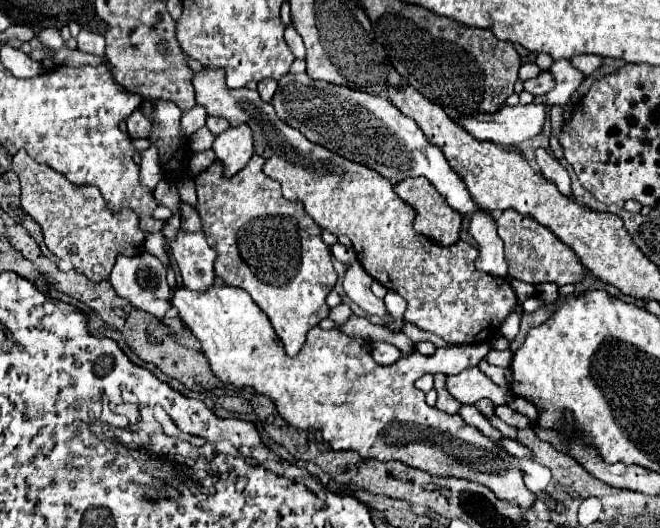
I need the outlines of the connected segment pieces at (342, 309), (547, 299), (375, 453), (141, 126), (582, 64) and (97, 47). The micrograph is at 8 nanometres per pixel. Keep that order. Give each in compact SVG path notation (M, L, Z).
M341 303L341 305L337 305L337 307L333 307L333 309L331 309L331 315L329 315L329 317L335 321L335 325L337 325L337 327L341 327L341 325L351 317L351 313L353 313L353 311L349 309L349 305Z
M542 283L536 286L537 297L546 305L558 299L558 286L555 283Z
M211 287L205 293L175 289L171 305L179 309L183 323L199 339L205 357L211 363L213 373L223 381L235 387L251 387L255 393L265 395L273 401L279 415L297 429L319 429L323 439L335 451L357 451L361 457L371 457L379 461L401 461L409 467L427 471L429 475L441 477L459 477L467 481L481 483L489 487L499 499L515 501L521 509L529 509L535 501L543 501L549 509L557 509L557 499L549 493L539 491L531 493L523 483L523 471L519 465L513 465L509 453L503 447L497 447L477 428L468 425L455 414L450 415L439 409L433 409L426 403L425 393L417 390L415 381L423 373L461 373L467 367L473 367L483 359L491 349L489 345L467 345L467 347L445 347L437 349L433 357L421 353L411 353L399 357L395 363L383 367L371 357L371 343L359 337L349 337L339 329L311 329L305 345L297 357L289 357L277 339L267 315L257 307L257 303L243 289L235 287Z
M136 109L127 119L127 131L132 138L146 138L151 131L151 122L140 109Z
M577 55L577 57L571 57L571 65L579 69L583 75L591 75L601 65L601 57L599 55Z
M81 31L77 35L77 47L79 51L83 53L91 53L91 55L97 55L97 57L103 57L105 55L105 37L99 35L99 33L93 33L93 31Z

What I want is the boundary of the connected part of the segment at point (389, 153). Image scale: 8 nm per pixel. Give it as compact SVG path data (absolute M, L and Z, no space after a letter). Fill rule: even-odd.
M289 73L279 79L279 87L273 97L273 107L285 123L299 129L309 141L323 145L329 151L347 157L349 161L367 165L369 169L375 169L379 175L387 177L393 183L403 181L405 177L427 177L457 213L469 215L469 235L477 241L479 249L475 267L495 277L507 275L503 241L497 235L495 219L473 203L463 179L455 175L443 151L439 151L439 147L423 135L423 131L411 117L401 115L401 111L387 97L377 97L349 87L331 85L327 81L315 81L307 73Z

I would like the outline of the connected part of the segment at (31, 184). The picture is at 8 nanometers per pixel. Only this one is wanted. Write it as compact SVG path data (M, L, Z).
M27 151L15 153L11 169L21 181L21 209L41 227L47 249L59 259L69 259L89 281L105 281L117 255L143 253L145 235L139 227L139 217L129 207L113 213L99 189L93 185L73 185L49 165L33 161Z

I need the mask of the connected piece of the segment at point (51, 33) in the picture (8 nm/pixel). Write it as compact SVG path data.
M41 29L37 35L35 35L37 41L41 41L45 47L51 47L51 49L59 49L63 47L63 39L59 35L59 29Z

